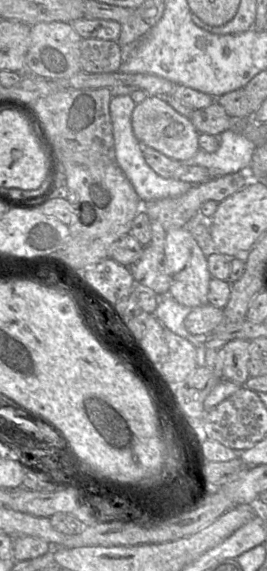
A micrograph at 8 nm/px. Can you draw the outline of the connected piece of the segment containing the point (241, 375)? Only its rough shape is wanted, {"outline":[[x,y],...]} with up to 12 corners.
{"outline":[[233,339],[218,350],[224,379],[244,385],[250,341]]}

